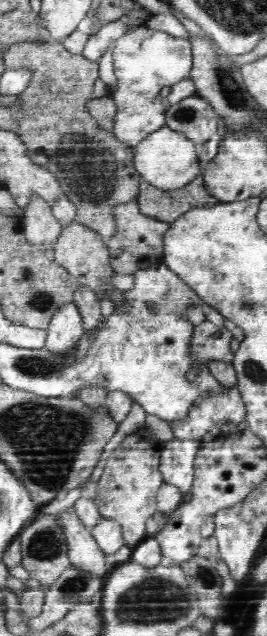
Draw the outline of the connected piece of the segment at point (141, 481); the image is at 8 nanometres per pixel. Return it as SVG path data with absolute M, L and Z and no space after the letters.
M146 427L136 431L134 437L125 436L118 448L109 455L98 481L101 484L101 495L95 499L95 505L100 517L120 523L124 542L131 549L135 549L136 544L149 536L146 532L147 519L158 511L156 495L164 484L159 471L159 457L164 444Z

